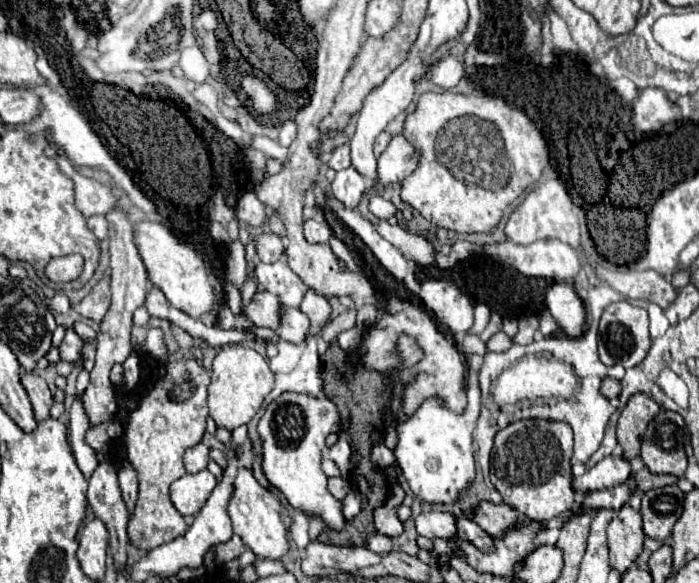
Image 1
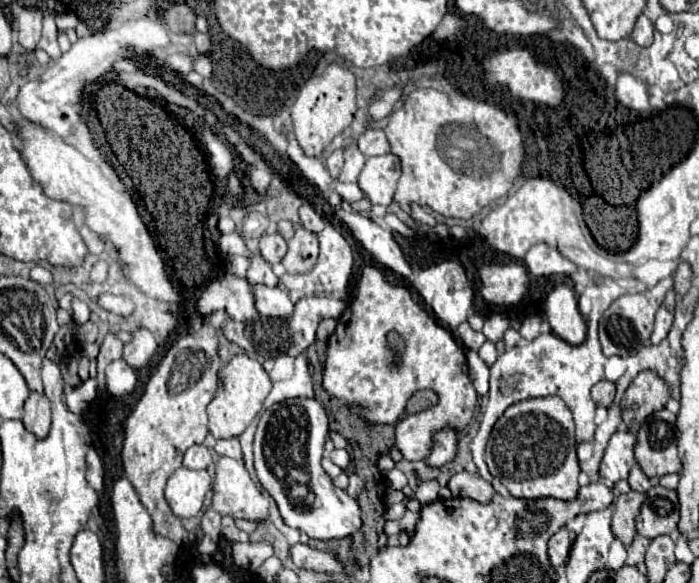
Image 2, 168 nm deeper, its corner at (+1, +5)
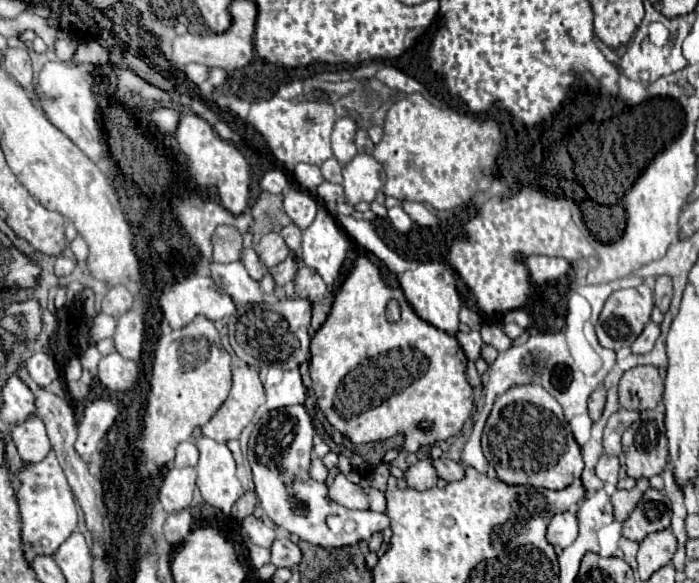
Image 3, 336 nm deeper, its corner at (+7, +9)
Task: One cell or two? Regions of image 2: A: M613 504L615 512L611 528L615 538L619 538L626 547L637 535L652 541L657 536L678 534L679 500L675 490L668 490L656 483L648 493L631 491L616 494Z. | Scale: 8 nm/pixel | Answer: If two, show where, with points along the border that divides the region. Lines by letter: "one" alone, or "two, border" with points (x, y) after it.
A: two, border (646, 493), (645, 499), (635, 517), (634, 527), (637, 534)

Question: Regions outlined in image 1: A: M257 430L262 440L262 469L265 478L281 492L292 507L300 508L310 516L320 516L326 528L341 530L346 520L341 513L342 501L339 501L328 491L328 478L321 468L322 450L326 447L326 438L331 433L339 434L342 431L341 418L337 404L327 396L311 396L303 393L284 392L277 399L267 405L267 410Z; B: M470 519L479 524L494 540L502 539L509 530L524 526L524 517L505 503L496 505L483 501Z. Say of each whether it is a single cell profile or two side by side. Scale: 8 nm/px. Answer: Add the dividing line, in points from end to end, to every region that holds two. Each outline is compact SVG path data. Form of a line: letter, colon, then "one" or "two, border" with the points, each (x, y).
A: one
B: one

